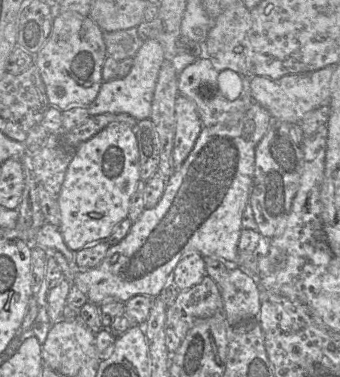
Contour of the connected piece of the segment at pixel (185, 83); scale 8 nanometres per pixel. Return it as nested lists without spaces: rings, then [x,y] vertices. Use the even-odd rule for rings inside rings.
[[[200,57],[187,66],[180,74],[178,74],[178,91],[179,94],[189,98],[195,105],[197,113],[204,127],[210,127],[222,122],[238,122],[255,103],[250,90],[250,81],[252,77],[240,75],[242,79],[242,91],[238,98],[229,101],[222,96],[218,88],[219,73],[212,66],[211,61],[207,57]]]

